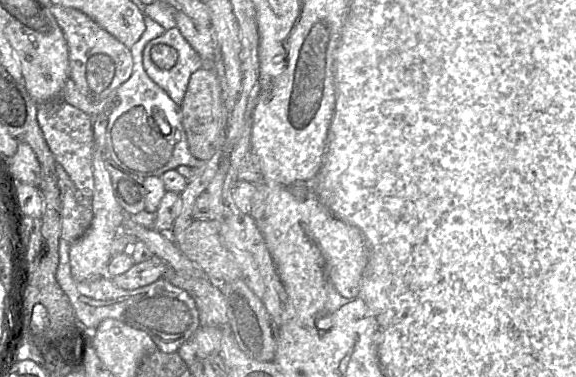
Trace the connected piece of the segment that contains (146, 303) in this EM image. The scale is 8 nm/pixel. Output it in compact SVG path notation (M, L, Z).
M60 239L56 278L74 309L78 325L88 332L93 332L105 319L115 319L145 332L159 351L170 354L178 353L180 347L201 327L199 311L194 299L185 290L170 283L165 277L134 290L117 287L113 283L112 277L106 273L91 280L75 281L71 274L70 247L71 243Z

